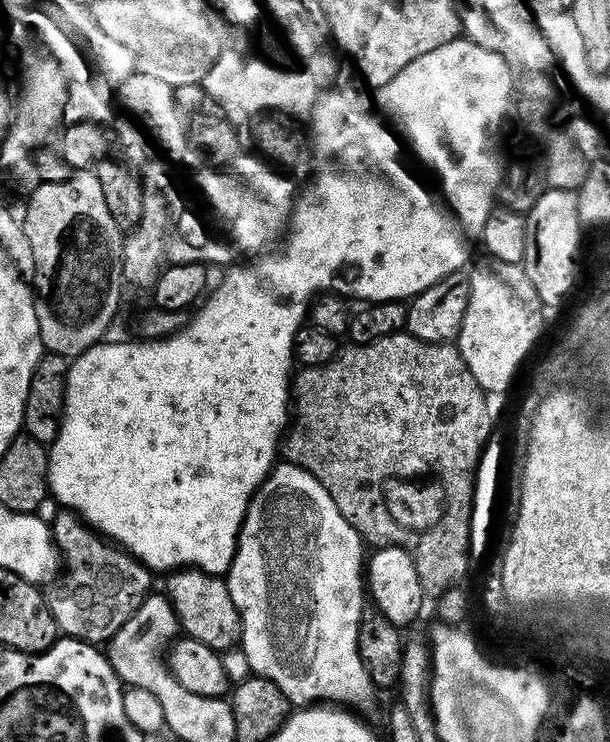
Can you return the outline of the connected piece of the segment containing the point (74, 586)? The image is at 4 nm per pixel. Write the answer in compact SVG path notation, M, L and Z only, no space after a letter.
M60 510L56 517L51 517L50 527L52 543L62 557L63 567L64 564L68 567L68 573L64 577L61 575L51 585L53 588L44 592L50 614L64 636L103 645L153 591L153 573L127 550L85 524L74 512Z

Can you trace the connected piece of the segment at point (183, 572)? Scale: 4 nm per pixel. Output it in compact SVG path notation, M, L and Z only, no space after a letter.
M182 568L173 571L167 580L166 595L176 612L176 622L183 635L221 654L227 653L227 648L235 649L240 644L240 616L230 598L227 579L212 576L200 568Z

